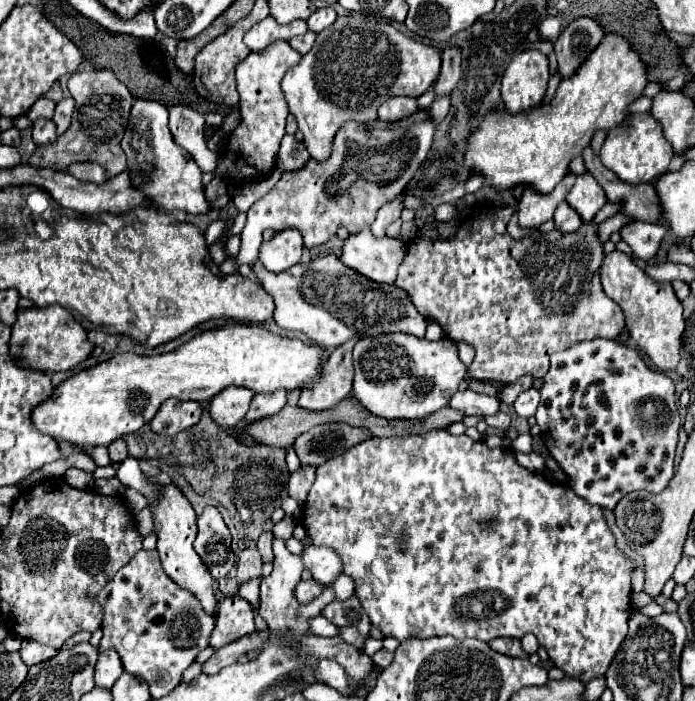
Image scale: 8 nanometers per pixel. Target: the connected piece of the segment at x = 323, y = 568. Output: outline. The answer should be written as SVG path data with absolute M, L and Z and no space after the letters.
M307 546L303 552L303 562L311 576L321 584L333 584L343 572L339 554L329 546Z

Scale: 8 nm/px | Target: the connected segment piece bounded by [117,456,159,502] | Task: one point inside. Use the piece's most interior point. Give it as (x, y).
(128, 472)

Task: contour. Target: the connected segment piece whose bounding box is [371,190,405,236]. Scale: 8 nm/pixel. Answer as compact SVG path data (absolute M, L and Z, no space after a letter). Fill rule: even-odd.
M405 190L391 202L387 202L379 212L377 212L377 218L375 222L371 224L371 230L373 234L377 236L385 236L385 228L387 224L391 224L393 220L397 220L401 216L401 210L403 210L403 200L405 200Z

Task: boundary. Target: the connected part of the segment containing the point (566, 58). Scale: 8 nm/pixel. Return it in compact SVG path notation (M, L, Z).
M579 18L569 24L555 40L555 54L563 78L571 78L587 56L599 46L605 32L591 18Z

